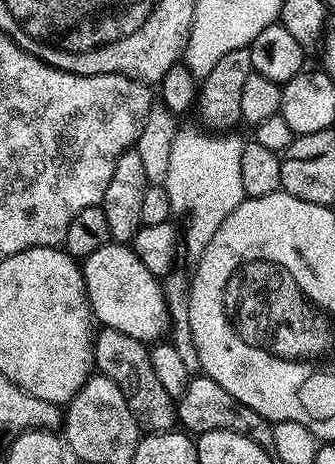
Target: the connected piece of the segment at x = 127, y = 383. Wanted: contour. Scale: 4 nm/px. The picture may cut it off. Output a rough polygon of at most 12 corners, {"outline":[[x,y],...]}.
{"outline":[[120,329],[94,337],[94,365],[151,432],[175,430],[176,400],[150,347]]}

